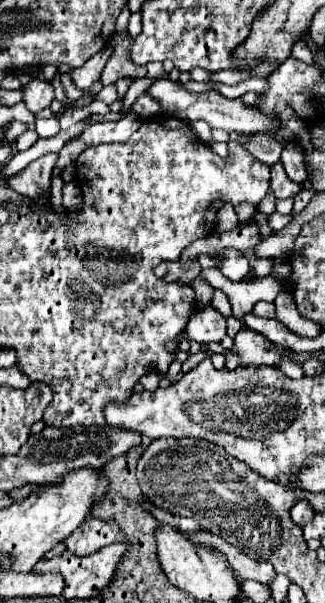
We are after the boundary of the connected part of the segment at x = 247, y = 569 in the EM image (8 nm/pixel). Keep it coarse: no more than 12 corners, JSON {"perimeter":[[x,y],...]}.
{"perimeter":[[205,530],[191,534],[225,554],[237,576],[269,586],[277,576],[271,562],[249,558],[221,536]]}

